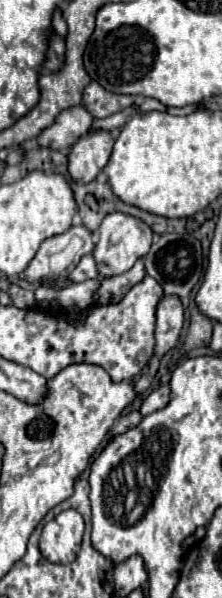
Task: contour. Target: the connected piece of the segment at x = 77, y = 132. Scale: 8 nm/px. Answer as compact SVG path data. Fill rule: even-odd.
M72 106L58 114L56 122L44 128L38 136L38 144L54 150L62 150L72 146L78 138L82 138L92 126L92 114L84 106Z

